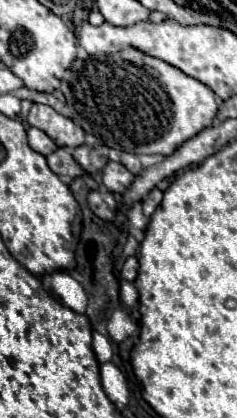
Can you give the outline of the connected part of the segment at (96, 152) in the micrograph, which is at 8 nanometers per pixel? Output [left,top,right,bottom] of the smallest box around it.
[71,146,109,174]

